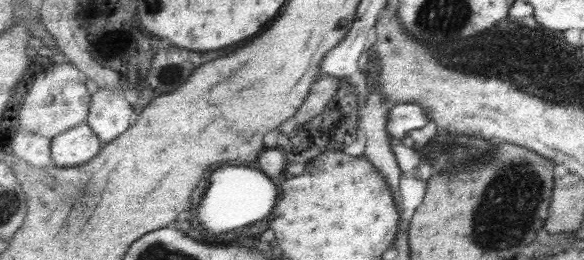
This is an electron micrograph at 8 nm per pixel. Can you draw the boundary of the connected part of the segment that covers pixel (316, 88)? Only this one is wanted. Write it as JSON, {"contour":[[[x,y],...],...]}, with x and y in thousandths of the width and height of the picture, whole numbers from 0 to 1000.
{"contour":[[[562,285],[546,292],[545,315],[533,331],[522,392],[512,412],[509,438],[498,450],[498,462],[505,462],[507,485],[512,485],[512,477],[522,477],[533,454],[546,446],[560,415],[563,385],[582,346],[584,323],[584,304],[570,300]]]}

